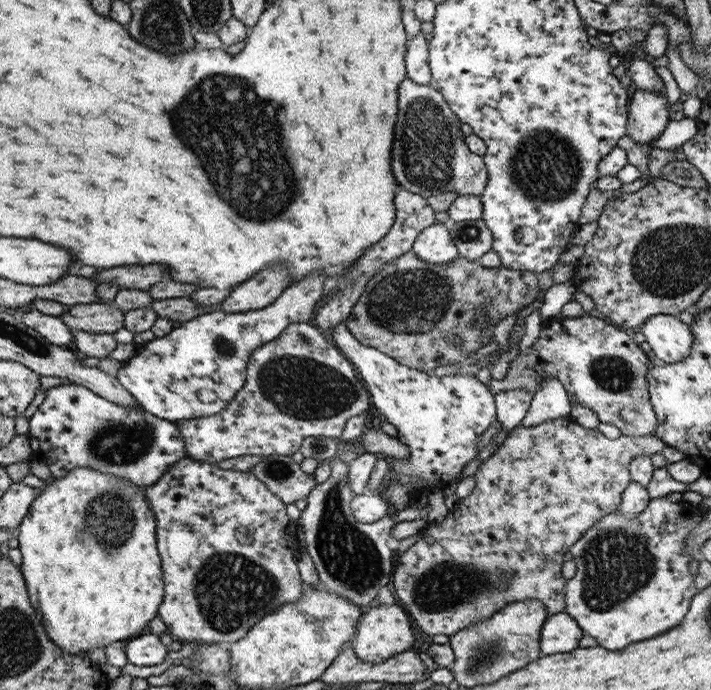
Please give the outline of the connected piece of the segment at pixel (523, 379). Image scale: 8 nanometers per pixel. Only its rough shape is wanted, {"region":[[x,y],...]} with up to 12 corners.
{"region":[[580,315],[543,324],[506,377],[546,378],[624,436],[655,434],[652,360],[632,333]]}

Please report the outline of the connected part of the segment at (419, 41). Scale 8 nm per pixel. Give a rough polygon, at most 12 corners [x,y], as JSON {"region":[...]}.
{"region":[[418,31],[409,38],[406,76],[430,84],[429,43]]}

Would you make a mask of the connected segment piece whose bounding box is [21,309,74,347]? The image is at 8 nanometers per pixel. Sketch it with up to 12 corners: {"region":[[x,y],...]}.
{"region":[[39,310],[26,311],[21,321],[56,346],[74,340],[61,318]]}

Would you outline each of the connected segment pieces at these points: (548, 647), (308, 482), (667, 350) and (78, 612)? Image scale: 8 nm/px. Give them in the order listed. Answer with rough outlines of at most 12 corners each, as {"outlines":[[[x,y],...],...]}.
{"outlines":[[[565,611],[542,625],[542,655],[580,646],[584,632]],[[291,456],[249,472],[286,505],[308,497],[314,474]],[[657,314],[638,329],[666,363],[690,354],[694,335],[675,315]],[[77,468],[17,539],[49,637],[140,635],[165,590],[144,489]]]}

